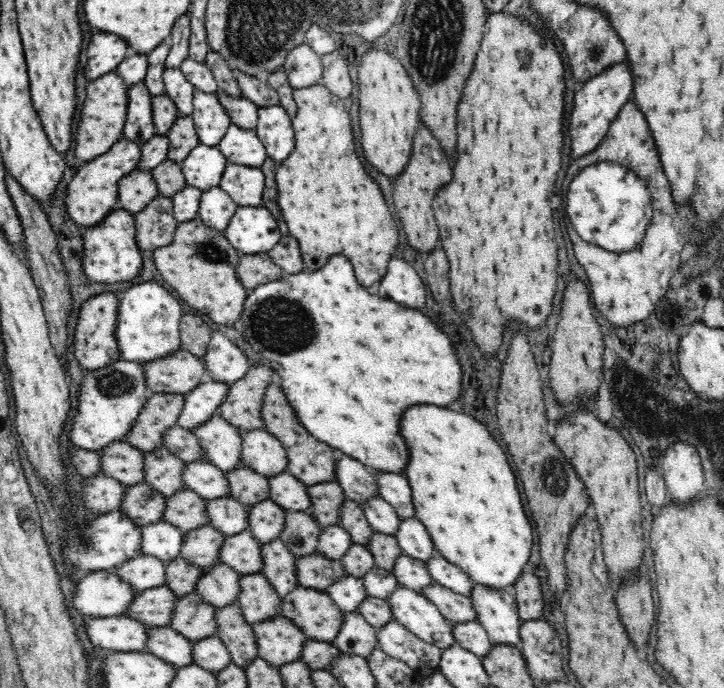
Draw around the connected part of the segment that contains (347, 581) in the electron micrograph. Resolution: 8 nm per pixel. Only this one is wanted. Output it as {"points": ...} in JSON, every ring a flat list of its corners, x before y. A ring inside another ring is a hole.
{"points":[[348,574,340,576,340,580,330,588,326,588,324,592,328,593,330,599,342,612,357,612,364,598,369,596,363,579]]}

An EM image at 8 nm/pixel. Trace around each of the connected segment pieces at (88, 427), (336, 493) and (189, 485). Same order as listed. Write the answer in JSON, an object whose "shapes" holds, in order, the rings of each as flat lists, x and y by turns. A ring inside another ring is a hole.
{"shapes":[[[121,359,104,368,86,371,84,376,79,396,78,414,74,416,69,440,76,447,90,451,100,451,116,440,126,441,130,428,134,426,150,394,143,366]],[[334,480,312,484,306,488,306,492,312,502,309,514,316,522,322,527,338,525,340,510,346,497,338,482]],[[206,460,186,462,182,481,184,488,198,493,202,499,231,497,226,473]]]}

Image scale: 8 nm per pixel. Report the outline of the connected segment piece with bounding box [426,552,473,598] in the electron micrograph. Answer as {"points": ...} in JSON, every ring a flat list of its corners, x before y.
{"points":[[440,553,432,554,426,562,432,580,449,588,452,592,470,598,473,580,459,567,448,562]]}

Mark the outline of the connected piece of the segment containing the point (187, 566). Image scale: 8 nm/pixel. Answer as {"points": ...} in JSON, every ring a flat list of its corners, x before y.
{"points":[[181,556,172,558,164,563,165,584,170,587,176,596,184,596,184,594,192,594,195,592,196,582,200,580,203,569,195,564,188,563]]}

